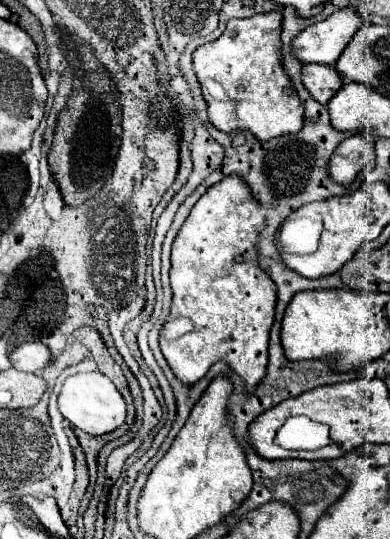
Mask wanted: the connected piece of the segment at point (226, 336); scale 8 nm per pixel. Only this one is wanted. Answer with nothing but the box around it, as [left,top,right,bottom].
[160,174,276,392]

